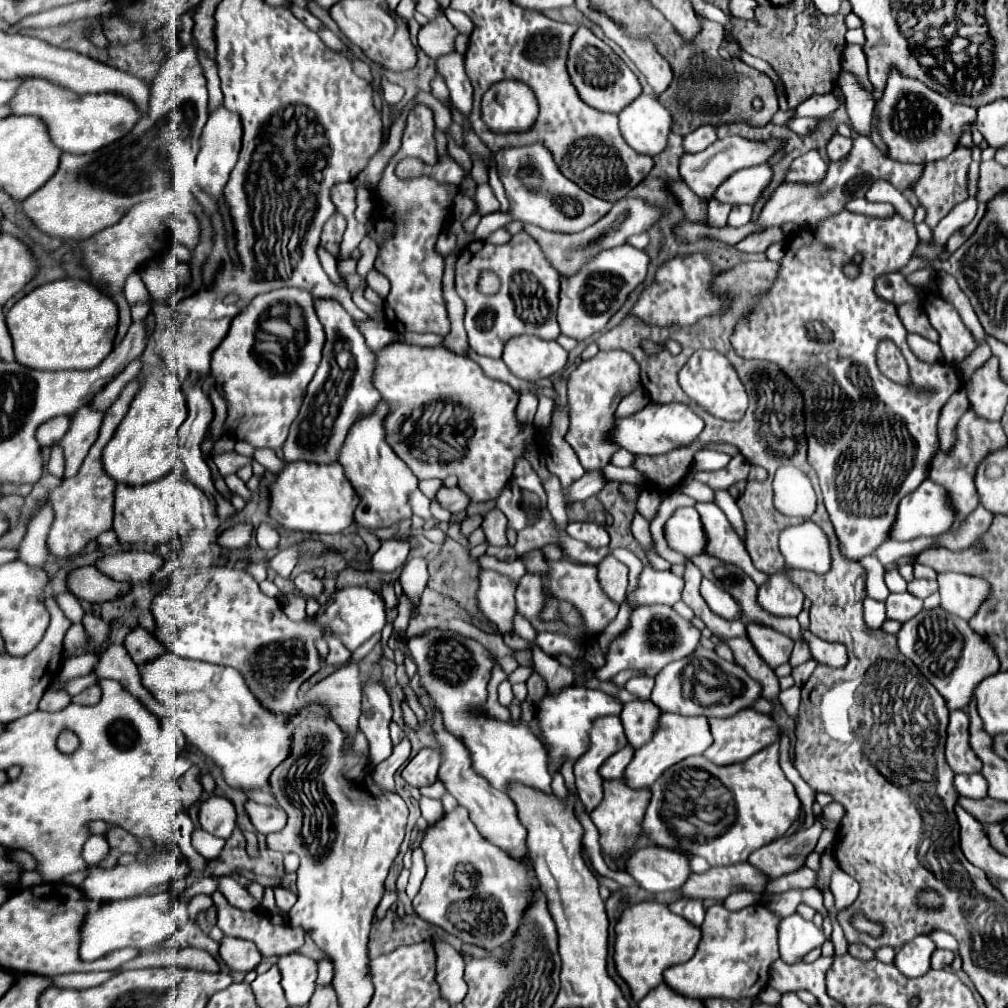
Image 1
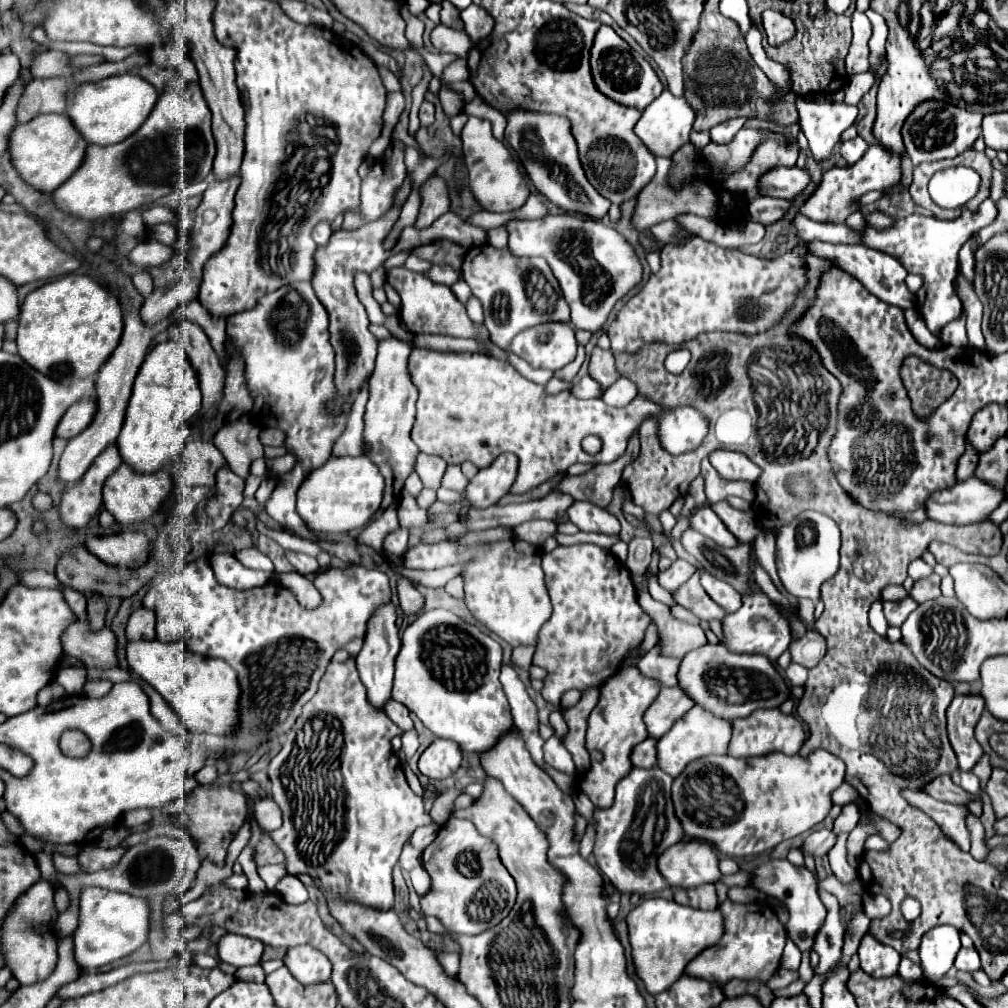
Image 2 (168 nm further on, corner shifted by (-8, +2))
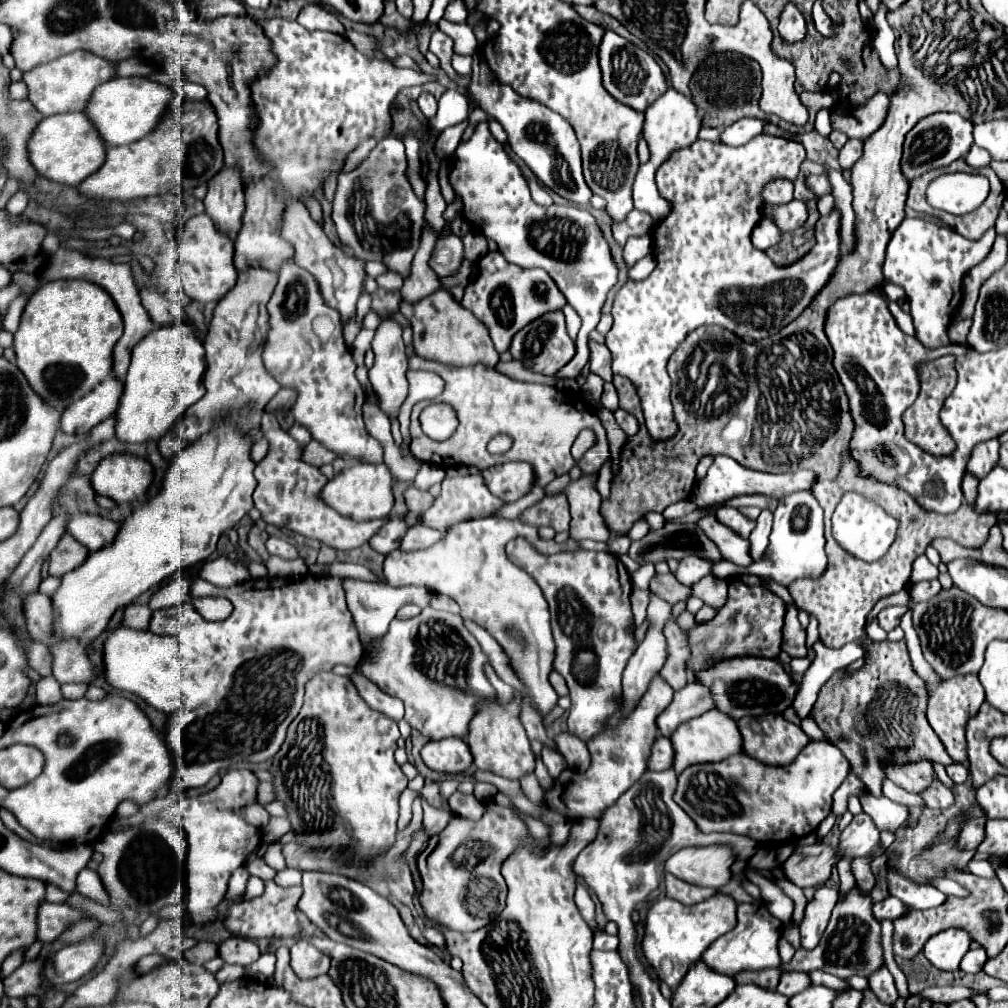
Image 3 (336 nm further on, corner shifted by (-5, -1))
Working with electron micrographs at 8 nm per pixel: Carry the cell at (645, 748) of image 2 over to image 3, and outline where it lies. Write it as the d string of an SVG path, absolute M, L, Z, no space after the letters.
M658 736L652 744L652 752L648 758L648 770L668 770L674 760L674 750L670 738Z

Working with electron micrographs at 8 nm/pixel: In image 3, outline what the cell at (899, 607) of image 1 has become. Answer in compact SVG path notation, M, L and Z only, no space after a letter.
M888 606L888 608L884 608L880 614L878 614L878 622L880 622L880 626L886 630L886 632L890 632L892 628L896 628L898 624L900 624L900 618L906 614L906 606Z

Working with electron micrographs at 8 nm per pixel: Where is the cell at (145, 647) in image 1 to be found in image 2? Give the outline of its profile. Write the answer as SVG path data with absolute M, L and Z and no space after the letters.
M137 609L129 621L127 621L127 639L139 641L139 639L153 639L155 637L155 611L151 609Z

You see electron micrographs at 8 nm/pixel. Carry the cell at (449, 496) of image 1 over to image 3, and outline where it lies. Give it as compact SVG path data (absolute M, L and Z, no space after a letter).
M506 462L482 470L486 488L504 502L516 502L534 486L534 472L526 462Z

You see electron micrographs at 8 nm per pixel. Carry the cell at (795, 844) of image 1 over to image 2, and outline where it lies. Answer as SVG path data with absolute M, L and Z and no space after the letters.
M821 829L817 833L813 833L811 837L807 837L805 845L801 847L801 851L805 855L811 855L811 857L817 857L817 855L825 855L829 853L829 849L835 845L837 837L833 831L827 831L827 829Z

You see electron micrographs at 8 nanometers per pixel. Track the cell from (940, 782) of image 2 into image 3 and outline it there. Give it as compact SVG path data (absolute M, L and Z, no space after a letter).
M928 762L908 764L908 766L890 766L884 772L894 784L902 786L904 790L908 790L912 794L924 792L932 784L932 780L936 778L934 768Z

